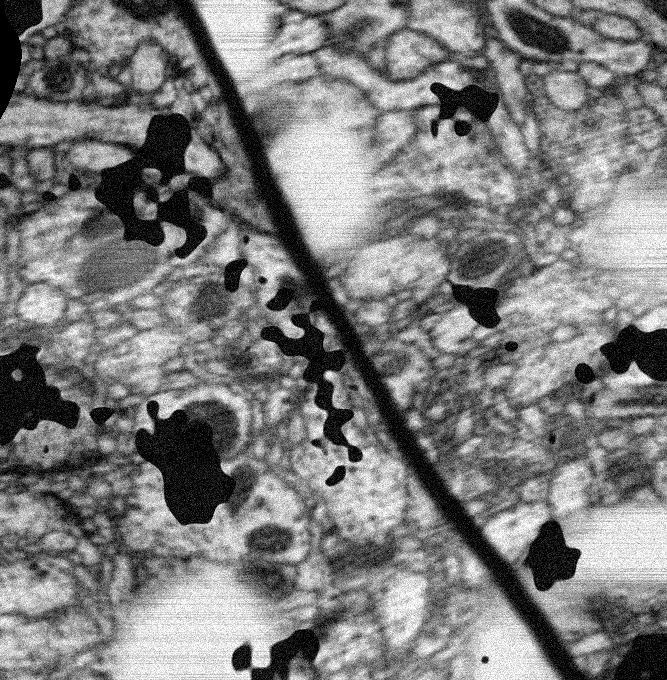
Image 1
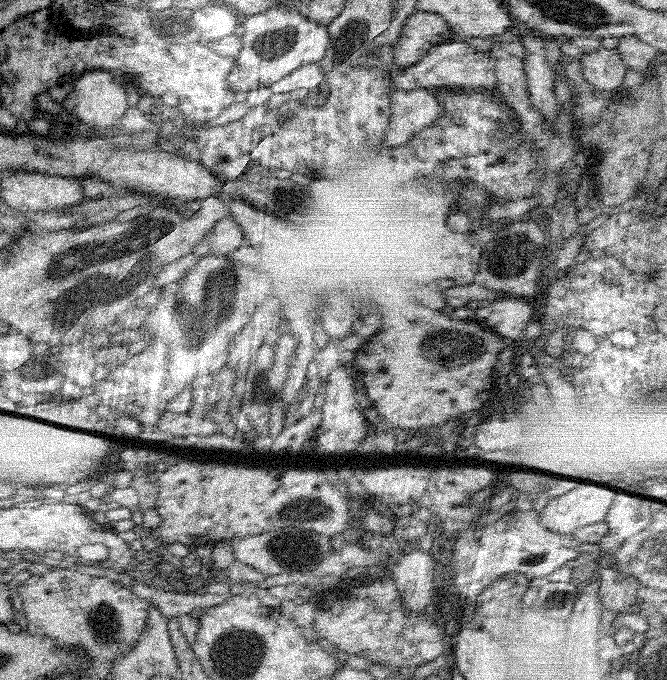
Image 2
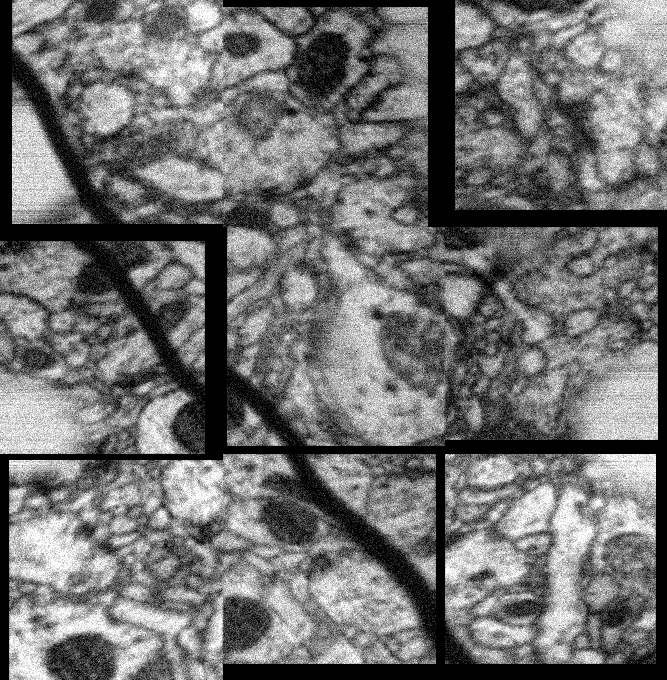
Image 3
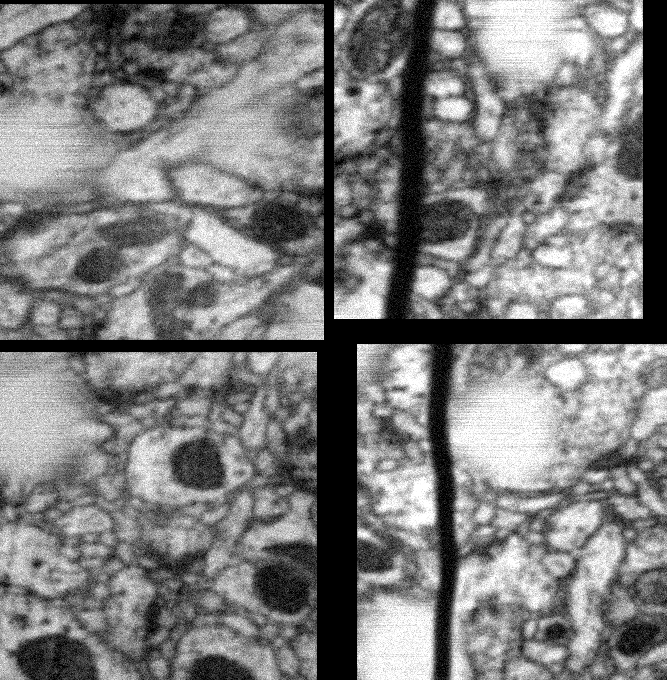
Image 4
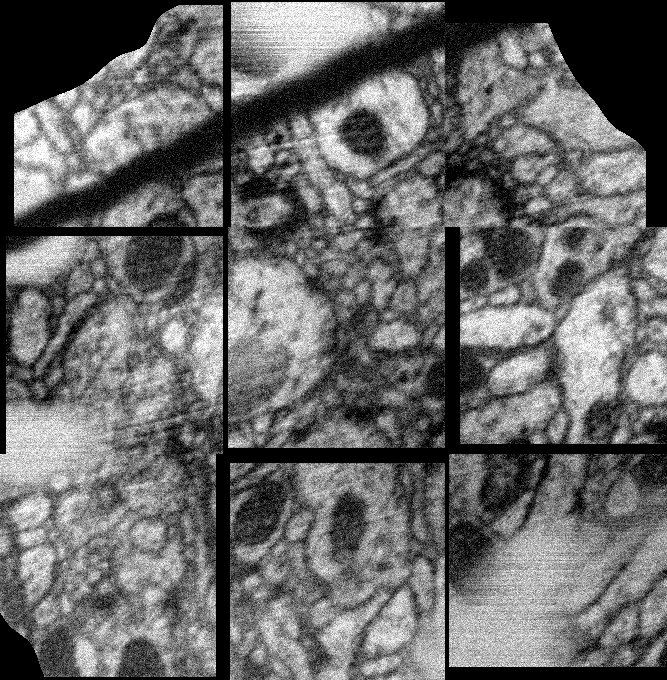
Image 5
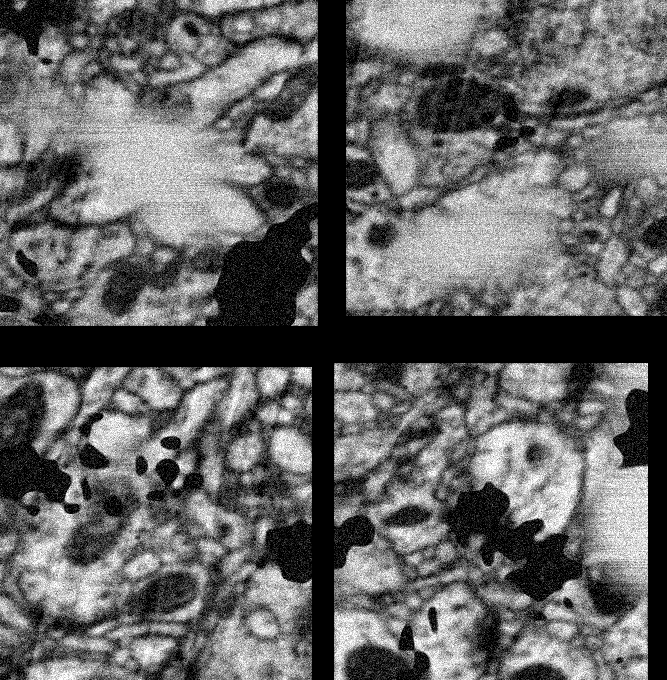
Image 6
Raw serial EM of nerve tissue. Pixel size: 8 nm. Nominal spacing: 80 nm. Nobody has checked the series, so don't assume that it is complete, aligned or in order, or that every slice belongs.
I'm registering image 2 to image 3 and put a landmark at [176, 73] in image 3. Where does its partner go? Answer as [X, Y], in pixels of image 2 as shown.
[180, 81]

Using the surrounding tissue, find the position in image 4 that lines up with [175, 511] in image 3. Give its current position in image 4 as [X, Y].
[145, 545]

